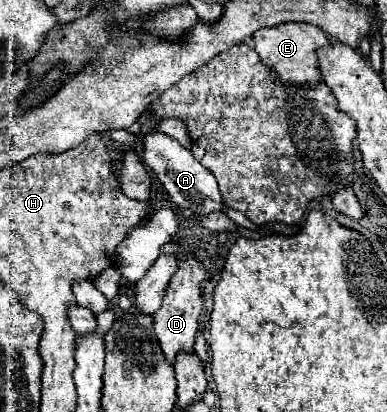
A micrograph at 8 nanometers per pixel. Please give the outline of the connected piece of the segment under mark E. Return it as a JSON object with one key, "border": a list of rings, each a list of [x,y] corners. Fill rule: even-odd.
{"border":[[[287,22],[271,28],[263,28],[253,34],[253,44],[255,52],[263,60],[263,64],[275,68],[277,76],[281,82],[291,82],[291,84],[319,84],[323,82],[323,76],[319,76],[319,62],[317,62],[317,50],[327,46],[331,40],[327,34],[311,24],[299,24],[299,22]]]}

